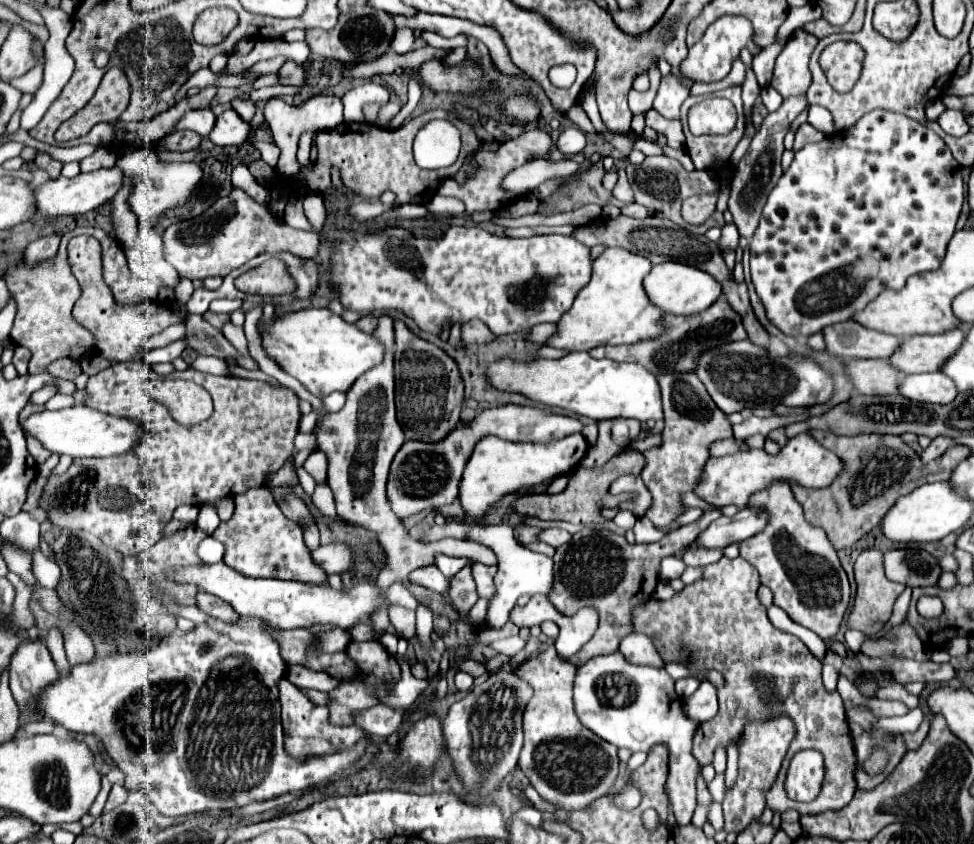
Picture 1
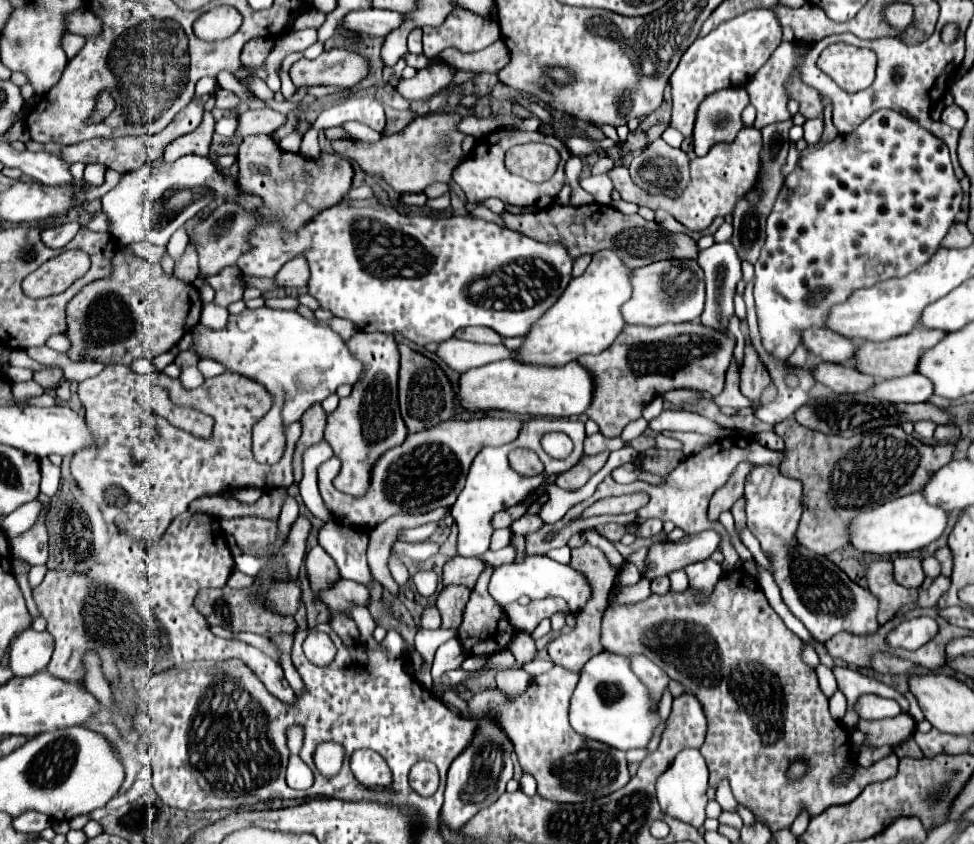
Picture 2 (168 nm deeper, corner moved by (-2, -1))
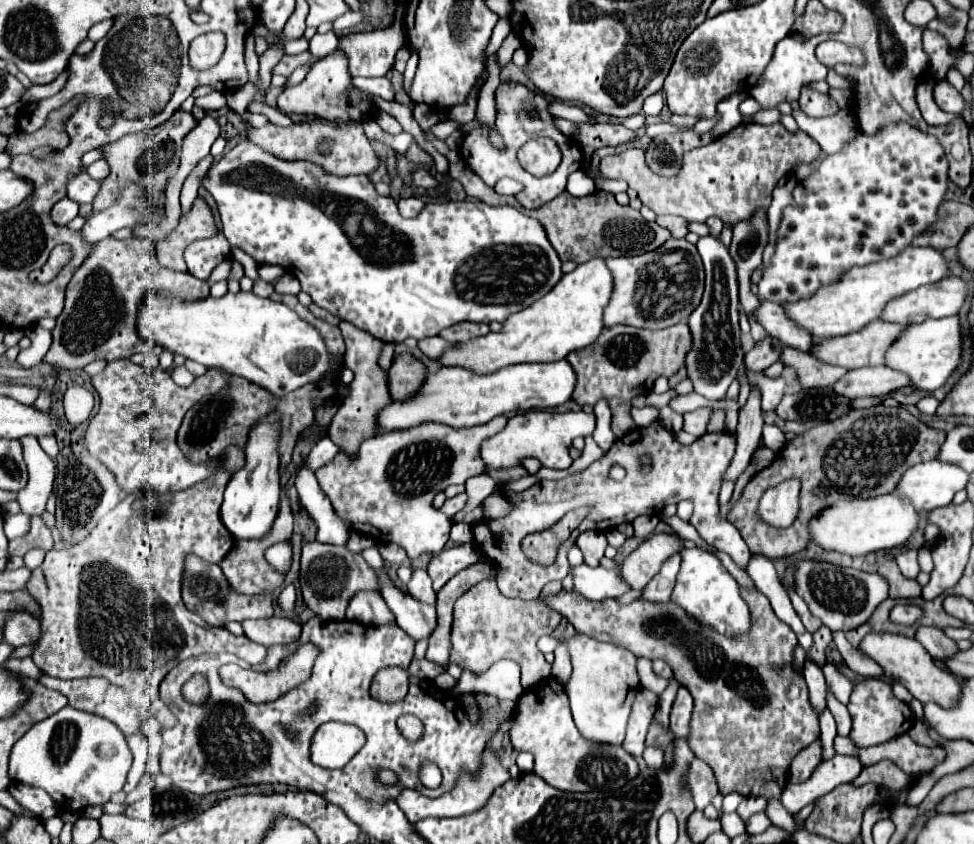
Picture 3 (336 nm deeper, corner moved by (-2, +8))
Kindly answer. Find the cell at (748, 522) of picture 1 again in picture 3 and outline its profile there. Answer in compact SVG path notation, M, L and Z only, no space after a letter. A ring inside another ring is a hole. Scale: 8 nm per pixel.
M652 533L644 539L636 551L632 551L622 565L622 579L634 589L642 589L662 569L664 561L676 553L682 553L684 539L668 533Z

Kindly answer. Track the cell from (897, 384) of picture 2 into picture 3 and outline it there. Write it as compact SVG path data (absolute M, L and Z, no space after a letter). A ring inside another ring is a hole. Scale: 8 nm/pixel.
M882 365L882 367L862 367L848 371L834 385L834 391L838 391L838 395L846 395L848 399L858 399L858 397L886 395L908 385L912 385L908 375Z

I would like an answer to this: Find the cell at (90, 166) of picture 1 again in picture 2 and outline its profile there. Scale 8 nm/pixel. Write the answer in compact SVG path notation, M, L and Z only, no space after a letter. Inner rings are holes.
M88 164L84 170L84 180L92 186L102 186L104 174L106 174L106 168L102 164Z

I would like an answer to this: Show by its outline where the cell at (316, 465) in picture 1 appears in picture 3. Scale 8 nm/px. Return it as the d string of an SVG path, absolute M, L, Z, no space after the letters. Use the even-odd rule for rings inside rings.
M504 415L494 417L492 421L476 427L454 429L444 423L422 423L412 429L402 431L388 431L380 433L374 439L368 439L358 449L358 459L350 459L344 453L338 453L332 461L316 471L316 479L322 491L332 501L336 515L348 523L350 529L372 537L376 543L398 543L406 549L408 557L414 561L422 553L440 553L448 539L452 519L446 517L442 511L432 507L434 497L444 491L448 485L466 483L470 477L482 473L482 459L478 455L478 447L482 439L500 433L506 427L508 419Z

